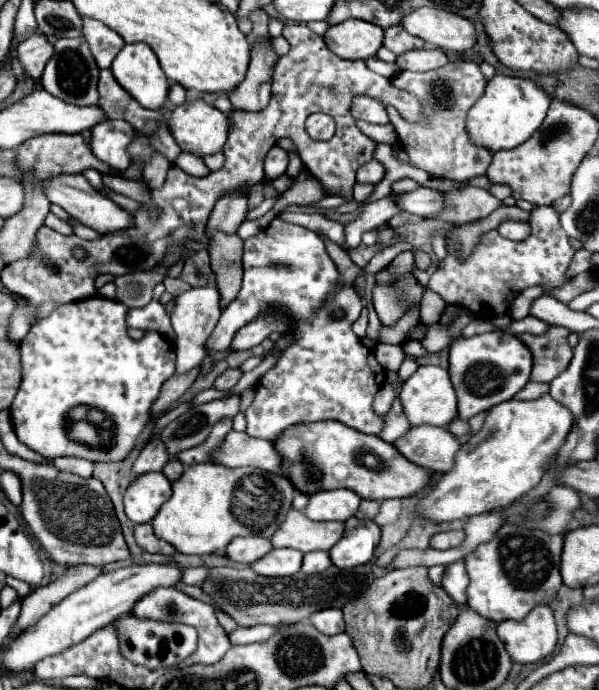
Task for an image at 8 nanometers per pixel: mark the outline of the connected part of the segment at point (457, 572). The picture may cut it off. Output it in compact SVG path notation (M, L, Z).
M458 560L450 566L446 566L444 578L442 578L442 588L458 604L466 604L466 586L468 586L468 574L466 574L466 568L464 568L464 560Z

